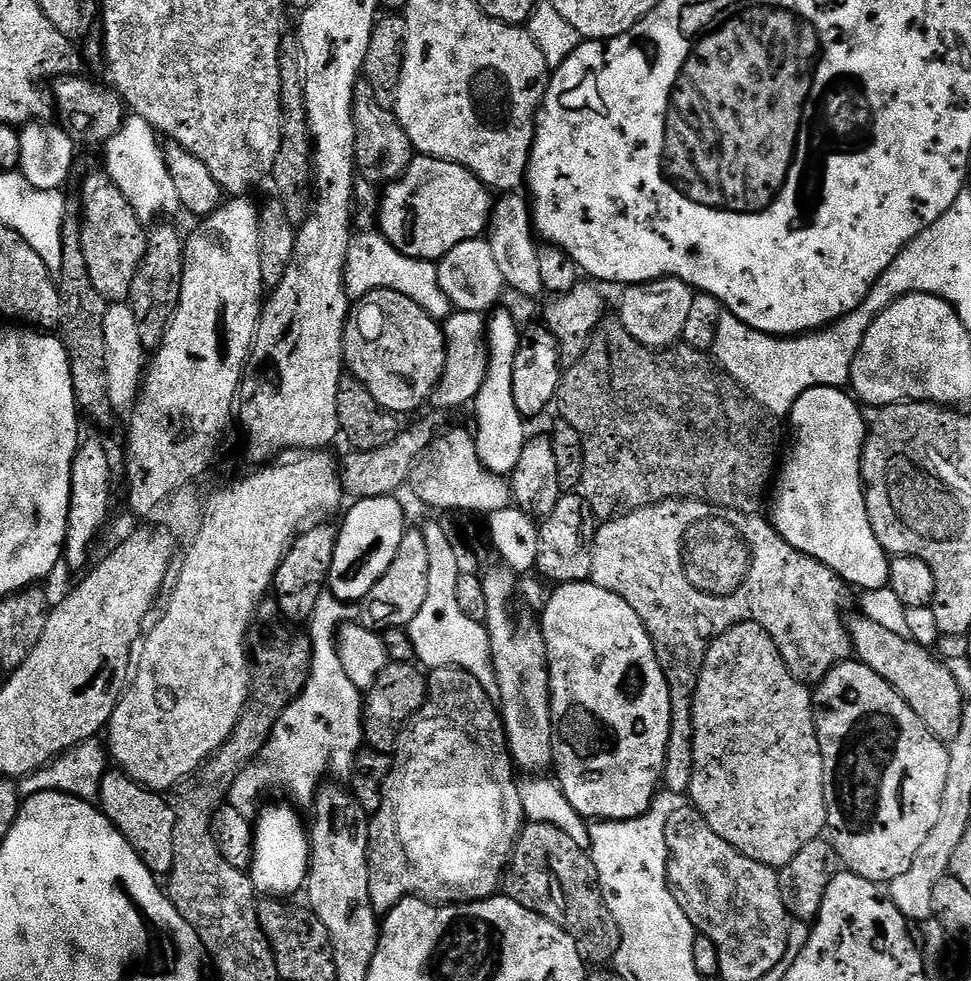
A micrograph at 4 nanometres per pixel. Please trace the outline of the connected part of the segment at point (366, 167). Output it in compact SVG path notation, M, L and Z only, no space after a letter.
M357 80L352 99L352 117L356 123L356 166L363 179L377 186L387 186L412 167L414 149L406 130L402 130L396 121L395 111L391 107L383 108L376 96L377 89L369 80Z

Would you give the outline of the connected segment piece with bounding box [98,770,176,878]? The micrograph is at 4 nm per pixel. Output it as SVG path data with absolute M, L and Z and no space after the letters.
M119 770L105 772L100 783L98 800L104 815L115 824L117 832L121 832L126 842L130 842L138 858L142 858L142 862L157 878L167 877L174 866L176 810L169 801L167 804L164 799L161 793L153 792L151 788L143 788Z

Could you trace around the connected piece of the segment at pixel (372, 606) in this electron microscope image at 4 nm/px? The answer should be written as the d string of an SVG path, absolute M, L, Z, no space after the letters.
M405 531L402 546L398 546L398 554L394 554L394 562L390 562L390 570L378 578L374 590L366 594L362 601L365 625L376 630L385 628L407 629L418 610L422 610L422 602L426 602L426 594L430 591L430 550L426 546L423 531Z

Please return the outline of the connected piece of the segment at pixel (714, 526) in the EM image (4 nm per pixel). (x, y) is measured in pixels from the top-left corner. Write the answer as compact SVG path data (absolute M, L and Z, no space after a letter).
M681 498L679 500L663 500L657 504L651 504L645 508L633 508L632 511L612 517L611 520L603 521L597 527L596 537L592 543L592 578L591 583L602 586L602 590L610 590L618 594L626 602L638 618L646 626L646 630L652 639L652 645L656 651L656 657L660 659L660 665L668 673L668 689L672 692L672 725L670 726L670 738L666 750L666 762L664 763L664 774L662 784L669 792L677 794L687 793L694 770L694 726L692 725L692 697L696 694L696 680L700 676L700 667L704 665L704 656L708 653L709 643L721 636L726 630L730 630L736 624L757 624L762 626L774 638L778 650L782 654L787 666L800 680L809 686L815 686L826 678L826 674L834 667L844 663L853 655L852 636L848 632L846 616L840 611L848 600L849 585L830 566L826 566L813 556L807 556L802 550L796 550L778 534L778 530L772 525L771 519L763 515L750 512L739 512L733 508L723 508L721 504L710 504L707 500L694 500Z

